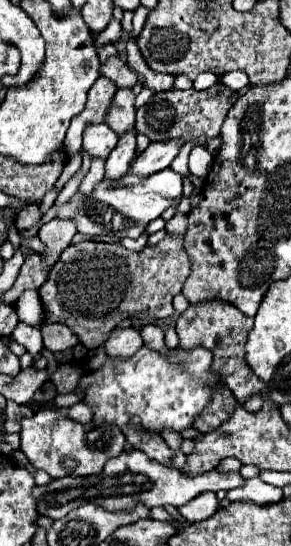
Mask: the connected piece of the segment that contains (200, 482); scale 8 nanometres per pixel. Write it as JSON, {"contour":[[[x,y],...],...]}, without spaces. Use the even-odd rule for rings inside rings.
{"contour":[[[130,449],[122,451],[118,457],[110,459],[100,475],[90,475],[90,477],[62,477],[62,479],[52,479],[46,485],[36,485],[32,489],[32,495],[36,499],[36,511],[38,515],[50,517],[50,519],[62,519],[68,511],[86,505],[86,503],[96,503],[102,509],[108,511],[132,511],[136,505],[146,505],[150,507],[182,507],[184,503],[192,501],[200,493],[206,491],[220,491],[220,489],[234,489],[242,485],[244,479],[240,473],[220,473],[218,469],[212,469],[208,473],[188,477],[186,473],[178,469],[168,469],[152,459],[148,459],[140,449]]]}

